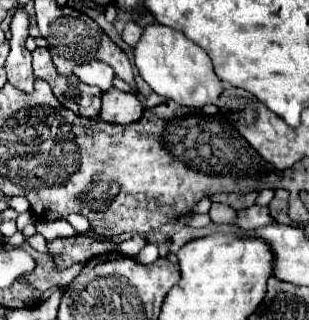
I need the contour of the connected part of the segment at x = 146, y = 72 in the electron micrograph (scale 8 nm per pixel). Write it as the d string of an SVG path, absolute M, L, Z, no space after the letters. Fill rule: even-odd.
M151 23L143 29L141 39L135 45L135 65L143 81L161 97L179 105L207 105L213 103L223 91L221 79L215 75L209 55L181 31Z

